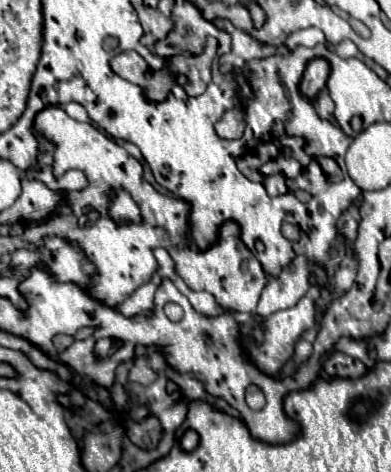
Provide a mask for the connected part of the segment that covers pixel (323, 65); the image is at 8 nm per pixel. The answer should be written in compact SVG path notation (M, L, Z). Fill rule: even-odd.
M313 58L305 66L305 72L303 72L303 78L301 78L301 92L307 98L315 98L319 94L319 90L327 84L329 72L331 72L331 66L325 58Z

